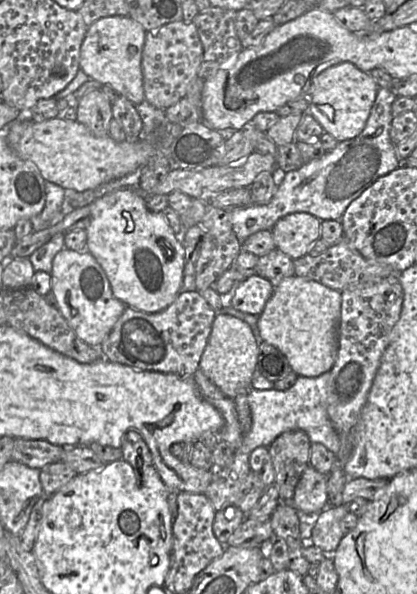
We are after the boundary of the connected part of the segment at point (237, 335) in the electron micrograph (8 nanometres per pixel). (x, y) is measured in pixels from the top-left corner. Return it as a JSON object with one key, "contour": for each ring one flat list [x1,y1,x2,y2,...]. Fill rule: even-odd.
{"contour":[[216,313,199,368,203,374,228,398,247,393,257,367,259,344,250,326,229,314]]}

